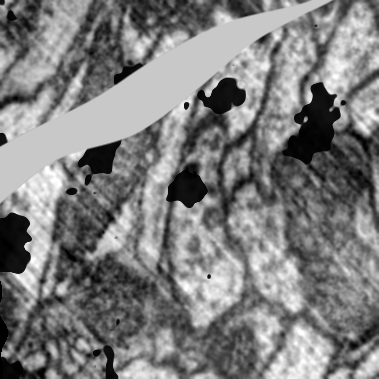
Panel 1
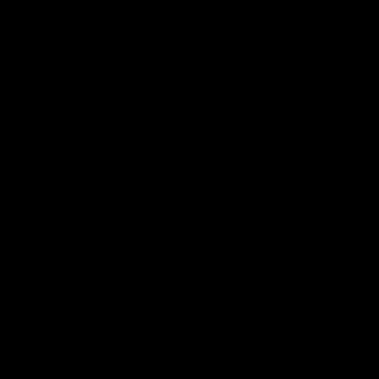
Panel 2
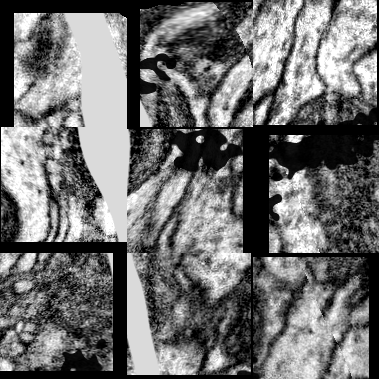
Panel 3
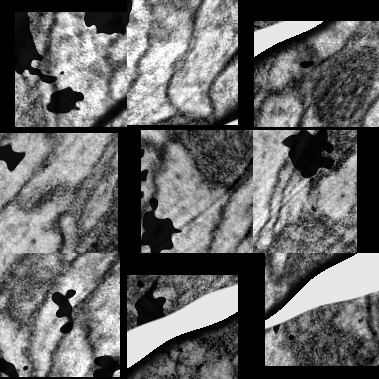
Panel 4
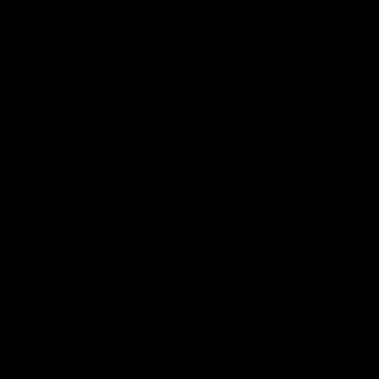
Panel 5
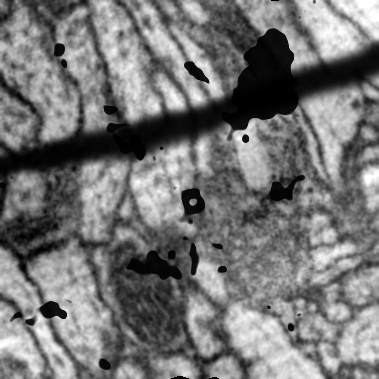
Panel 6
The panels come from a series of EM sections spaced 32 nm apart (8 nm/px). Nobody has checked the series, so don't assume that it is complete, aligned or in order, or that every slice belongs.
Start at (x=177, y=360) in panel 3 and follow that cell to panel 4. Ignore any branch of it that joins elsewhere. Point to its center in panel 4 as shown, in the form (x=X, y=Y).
(x=282, y=115)

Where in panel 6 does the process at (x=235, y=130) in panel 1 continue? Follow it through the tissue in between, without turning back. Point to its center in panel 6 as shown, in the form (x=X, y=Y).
(x=125, y=60)

